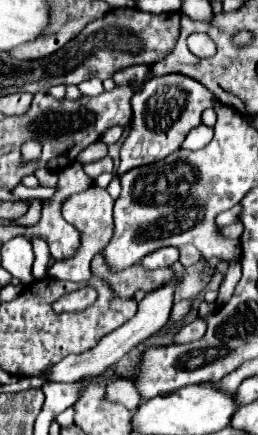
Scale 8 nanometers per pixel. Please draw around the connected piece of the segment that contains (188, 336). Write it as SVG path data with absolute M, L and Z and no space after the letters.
M194 320L190 324L184 324L176 334L174 334L174 344L184 344L184 342L192 342L204 336L206 330L206 322L204 320Z

